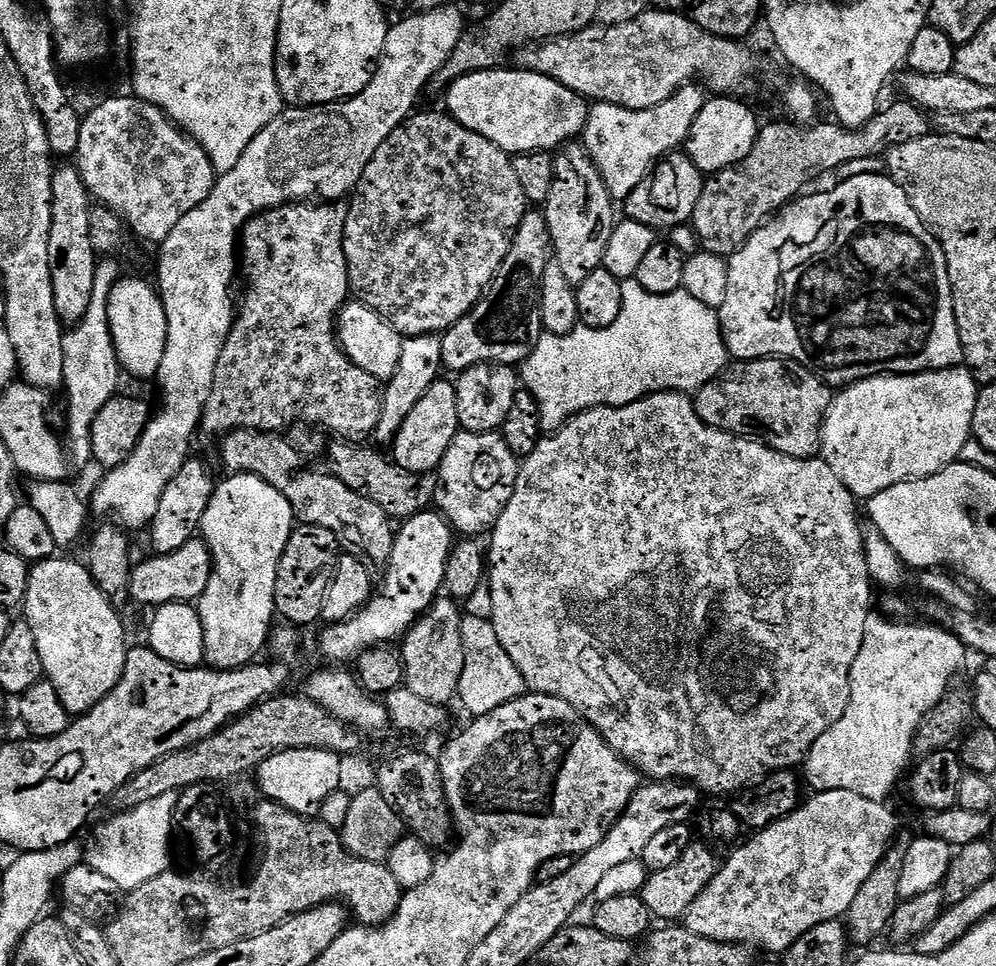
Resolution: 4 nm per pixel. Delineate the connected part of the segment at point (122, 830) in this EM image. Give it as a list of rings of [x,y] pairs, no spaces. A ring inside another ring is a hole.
[[[177,793],[161,794],[151,802],[142,802],[129,812],[116,812],[96,832],[92,845],[87,845],[86,862],[94,870],[106,874],[118,890],[131,890],[158,878],[158,874],[169,871],[168,847],[174,844],[174,806]]]

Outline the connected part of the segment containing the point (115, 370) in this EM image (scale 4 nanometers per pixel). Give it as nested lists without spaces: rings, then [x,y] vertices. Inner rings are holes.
[[[93,310],[80,319],[80,323],[69,327],[64,333],[64,386],[63,391],[68,392],[68,404],[72,409],[68,412],[68,424],[72,427],[72,452],[76,456],[91,457],[90,430],[94,426],[94,418],[98,418],[98,410],[110,402],[112,396],[117,395],[122,377],[120,359],[114,346],[114,338],[110,334],[110,318],[107,311]]]

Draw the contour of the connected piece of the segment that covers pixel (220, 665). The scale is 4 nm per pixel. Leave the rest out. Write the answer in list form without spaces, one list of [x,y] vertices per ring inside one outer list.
[[[237,472],[235,474],[225,475],[225,480],[222,479],[217,483],[215,490],[212,492],[212,497],[210,498],[210,506],[206,506],[206,510],[202,514],[202,522],[200,523],[199,535],[202,537],[205,544],[208,545],[208,549],[210,550],[210,554],[212,555],[212,577],[210,578],[210,586],[206,586],[206,590],[201,594],[200,599],[198,601],[198,611],[200,613],[200,621],[202,622],[202,630],[204,631],[204,664],[207,667],[217,669],[219,671],[225,672],[226,670],[234,670],[235,668],[244,668],[248,664],[253,663],[257,659],[256,656],[260,651],[265,647],[266,649],[270,644],[270,637],[274,631],[274,623],[272,624],[272,616],[275,617],[277,615],[276,610],[276,575],[278,574],[278,562],[282,562],[282,554],[286,550],[286,542],[290,542],[290,538],[292,537],[293,528],[297,527],[298,521],[296,515],[294,514],[294,510],[290,506],[290,502],[286,502],[286,498],[284,495],[278,490],[274,490],[274,486],[270,486],[270,482],[266,482],[262,478],[258,478],[257,476],[251,476],[250,474],[246,474],[245,472]]]

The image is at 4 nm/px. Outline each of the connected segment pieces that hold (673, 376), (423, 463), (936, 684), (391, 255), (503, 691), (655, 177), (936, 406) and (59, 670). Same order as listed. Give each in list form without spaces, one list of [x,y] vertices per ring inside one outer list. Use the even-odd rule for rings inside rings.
[[[633,278],[622,283],[622,314],[618,314],[618,322],[614,322],[614,326],[577,326],[565,336],[541,335],[532,353],[519,365],[518,375],[523,387],[532,392],[538,402],[544,432],[551,434],[573,416],[591,408],[621,408],[654,392],[695,394],[699,388],[706,386],[706,382],[724,371],[729,360],[717,309],[702,306],[698,298],[683,290],[661,296],[650,294],[642,290],[640,283]]]
[[[447,378],[435,380],[430,390],[426,390],[426,394],[422,394],[422,399],[415,404],[406,422],[402,422],[402,430],[398,430],[398,434],[392,439],[391,459],[395,460],[399,468],[407,472],[435,473],[440,467],[442,458],[446,458],[446,450],[450,450],[454,438],[461,431],[455,383]]]
[[[869,615],[862,650],[858,650],[858,658],[854,658],[854,666],[850,670],[850,702],[846,706],[846,714],[842,714],[842,718],[838,718],[838,722],[834,722],[834,726],[830,726],[830,730],[826,730],[826,734],[822,734],[822,738],[818,738],[808,751],[806,784],[816,792],[854,790],[854,794],[862,794],[862,798],[884,802],[889,799],[887,796],[891,794],[892,787],[899,780],[901,783],[909,767],[908,755],[913,755],[918,726],[953,687],[952,679],[964,664],[966,649],[964,643],[943,626],[932,622],[899,624],[899,619],[876,615]]]
[[[417,111],[397,126],[394,134],[390,134],[390,138],[386,138],[386,142],[378,146],[378,151],[374,154],[374,158],[370,158],[366,170],[362,170],[362,178],[356,183],[348,204],[344,253],[348,263],[348,282],[351,291],[355,295],[356,292],[360,295],[357,296],[359,303],[377,312],[387,324],[394,326],[394,330],[405,338],[443,334],[449,328],[453,328],[479,302],[495,278],[498,266],[502,266],[522,218],[530,211],[526,194],[522,194],[522,185],[518,182],[518,174],[514,174],[512,156],[494,146],[490,138],[482,138],[482,134],[459,124],[453,116],[448,115],[447,111],[439,111]]]
[[[487,615],[464,616],[462,646],[464,647],[464,665],[458,704],[469,712],[469,717],[485,716],[498,710],[498,706],[506,706],[506,702],[514,702],[518,697],[525,695],[522,670],[518,670],[518,666],[510,662],[510,654],[502,650],[502,642],[498,642],[498,634],[494,634],[494,626]]]
[[[668,152],[623,200],[623,215],[634,222],[642,222],[642,226],[653,230],[676,228],[679,224],[687,225],[694,214],[694,206],[698,206],[698,198],[702,198],[705,179],[705,173],[700,172],[698,166],[694,166],[687,152]]]
[[[967,367],[943,368],[937,372],[885,374],[841,387],[833,395],[820,431],[820,456],[838,474],[842,486],[857,498],[867,498],[898,486],[898,482],[921,480],[957,463],[972,440],[974,402],[978,381]]]
[[[44,558],[31,565],[22,616],[34,630],[44,676],[58,690],[69,717],[79,718],[118,686],[130,644],[124,641],[117,605],[98,590],[87,567],[81,561],[60,559]]]

